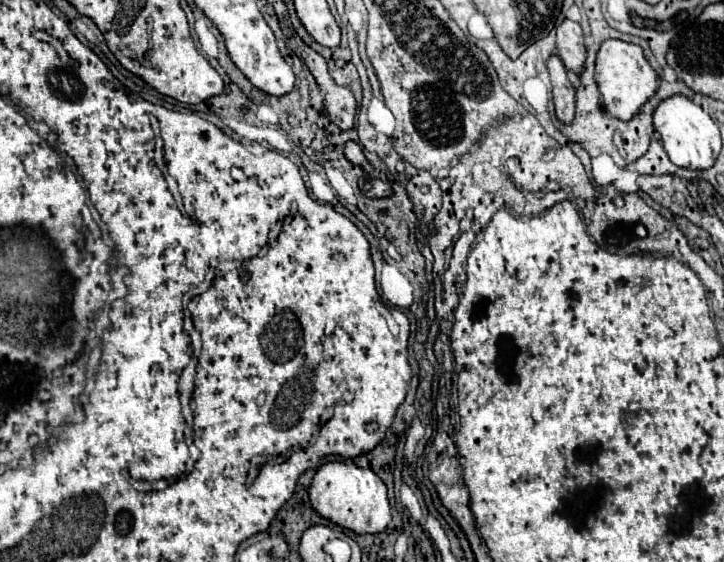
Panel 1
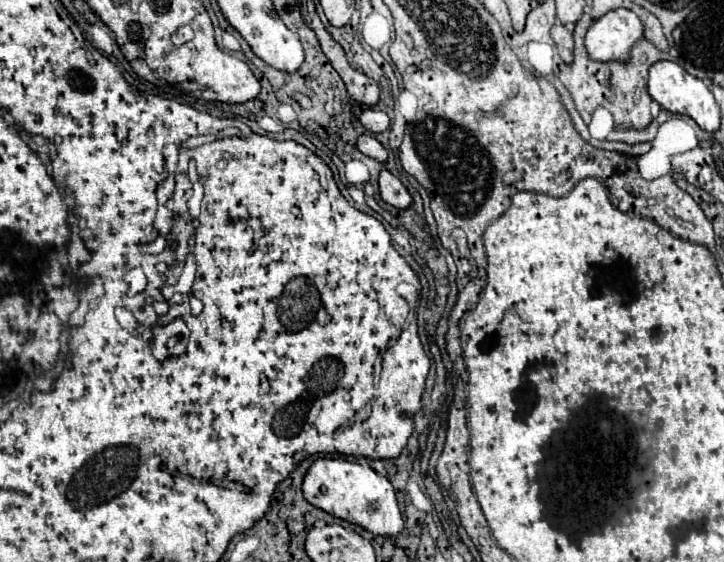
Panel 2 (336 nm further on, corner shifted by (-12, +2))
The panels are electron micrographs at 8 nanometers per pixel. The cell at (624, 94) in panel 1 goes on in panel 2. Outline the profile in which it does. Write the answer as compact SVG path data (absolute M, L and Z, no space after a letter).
M616 10L616 12L608 12L604 14L598 22L594 20L588 34L586 34L586 50L590 54L592 60L598 62L628 62L630 60L630 52L636 46L638 40L642 40L644 36L644 26L640 22L640 18L630 12L630 10Z

